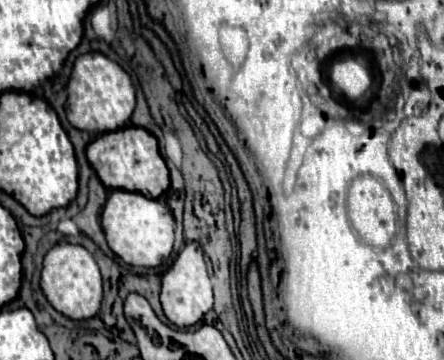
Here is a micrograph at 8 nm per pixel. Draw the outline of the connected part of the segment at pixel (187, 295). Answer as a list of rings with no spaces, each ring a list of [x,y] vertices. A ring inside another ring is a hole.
[[[188,243],[174,265],[164,273],[162,277],[162,293],[160,293],[160,303],[164,309],[164,315],[178,327],[190,327],[198,323],[214,305],[214,295],[212,295],[212,283],[206,271],[204,263],[204,253],[198,243]]]

